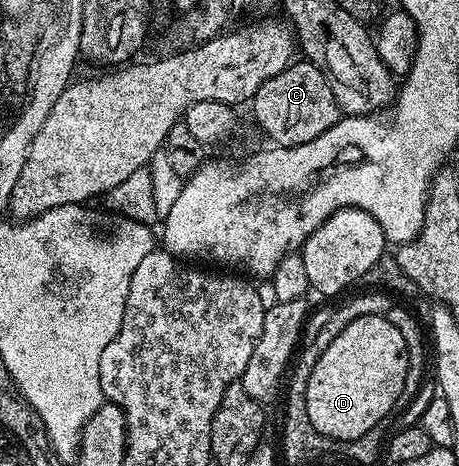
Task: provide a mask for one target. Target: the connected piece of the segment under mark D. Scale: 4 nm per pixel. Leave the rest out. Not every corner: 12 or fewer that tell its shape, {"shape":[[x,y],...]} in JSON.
{"shape":[[360,313],[321,352],[306,407],[357,440],[404,397],[405,336]]}

